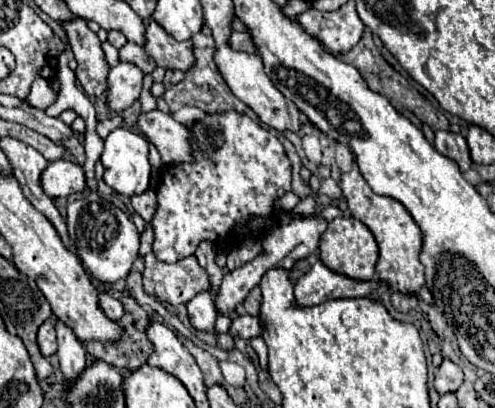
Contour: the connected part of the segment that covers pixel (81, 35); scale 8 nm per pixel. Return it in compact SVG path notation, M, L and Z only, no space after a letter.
M83 18L67 22L63 24L63 28L67 32L71 50L75 50L75 60L79 62L75 70L79 84L83 86L87 96L101 96L107 90L109 74L109 64L105 60L101 40L87 28L87 22Z

